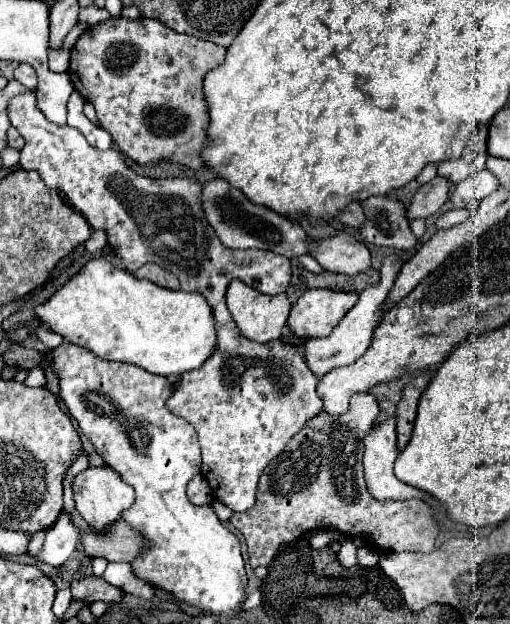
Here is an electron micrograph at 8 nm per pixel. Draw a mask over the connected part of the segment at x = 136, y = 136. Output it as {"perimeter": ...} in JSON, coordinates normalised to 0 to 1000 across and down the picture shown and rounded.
{"perimeter":[[[227,26],[169,45],[141,77],[133,119],[161,157],[184,167],[192,202],[216,212],[220,228],[231,231],[235,244],[267,263],[294,266],[314,260],[345,260],[388,272],[400,266],[392,240],[400,237],[400,212],[408,199],[396,128],[412,109],[424,109],[424,103],[439,96],[439,87],[443,77],[420,67],[388,64],[384,58],[349,54],[306,29],[275,26],[267,32],[251,32],[243,26]]]}

